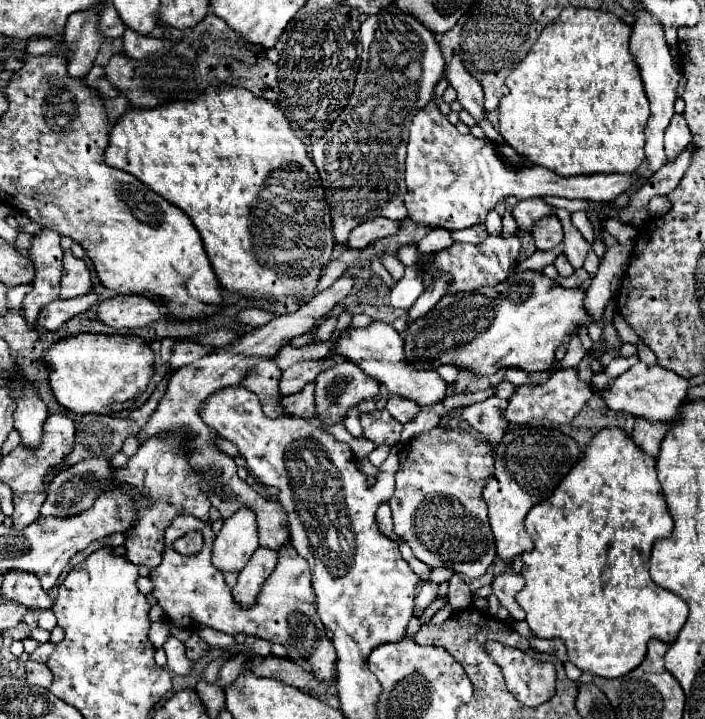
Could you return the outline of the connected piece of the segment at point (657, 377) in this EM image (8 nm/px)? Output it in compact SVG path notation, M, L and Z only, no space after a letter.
M635 363L629 371L619 375L613 383L611 389L601 391L605 403L609 409L629 413L639 419L647 419L651 423L677 423L679 421L679 409L687 403L687 391L689 391L689 381L679 377L673 371L661 369L657 365L645 365L645 363Z

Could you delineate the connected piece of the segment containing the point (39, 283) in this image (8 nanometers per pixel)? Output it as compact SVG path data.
M41 229L33 235L29 247L29 259L35 267L33 291L23 301L23 317L29 325L35 325L39 309L59 297L59 281L61 281L61 235L53 229Z

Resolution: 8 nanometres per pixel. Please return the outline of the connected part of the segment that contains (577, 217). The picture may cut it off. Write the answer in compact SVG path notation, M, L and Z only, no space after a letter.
M575 211L571 215L573 225L582 233L584 238L592 244L595 239L593 227L584 211Z

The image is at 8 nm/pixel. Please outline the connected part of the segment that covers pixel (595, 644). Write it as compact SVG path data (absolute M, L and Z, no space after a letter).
M601 429L591 443L587 445L587 453L579 459L579 463L567 473L567 477L561 481L561 485L555 489L555 493L535 505L525 519L525 529L527 533L533 537L533 551L523 553L523 569L521 575L525 579L525 587L517 593L517 603L523 607L523 611L527 613L527 623L533 631L535 637L539 639L563 639L569 651L569 661L579 667L585 673L591 675L599 675L605 679L615 679L621 675L627 675L629 671L633 671L635 667L641 665L641 661L645 659L645 651L647 651L647 643L649 639L659 639L665 643L673 643L679 635L679 631L683 629L685 621L687 621L687 603L677 597L675 593L667 593L667 589L659 589L653 579L649 577L649 553L651 547L657 539L669 537L671 529L673 529L673 519L667 513L667 505L665 505L665 497L661 493L661 485L657 481L657 471L655 471L655 459L649 457L647 453L641 453L639 447L621 431L621 429Z

